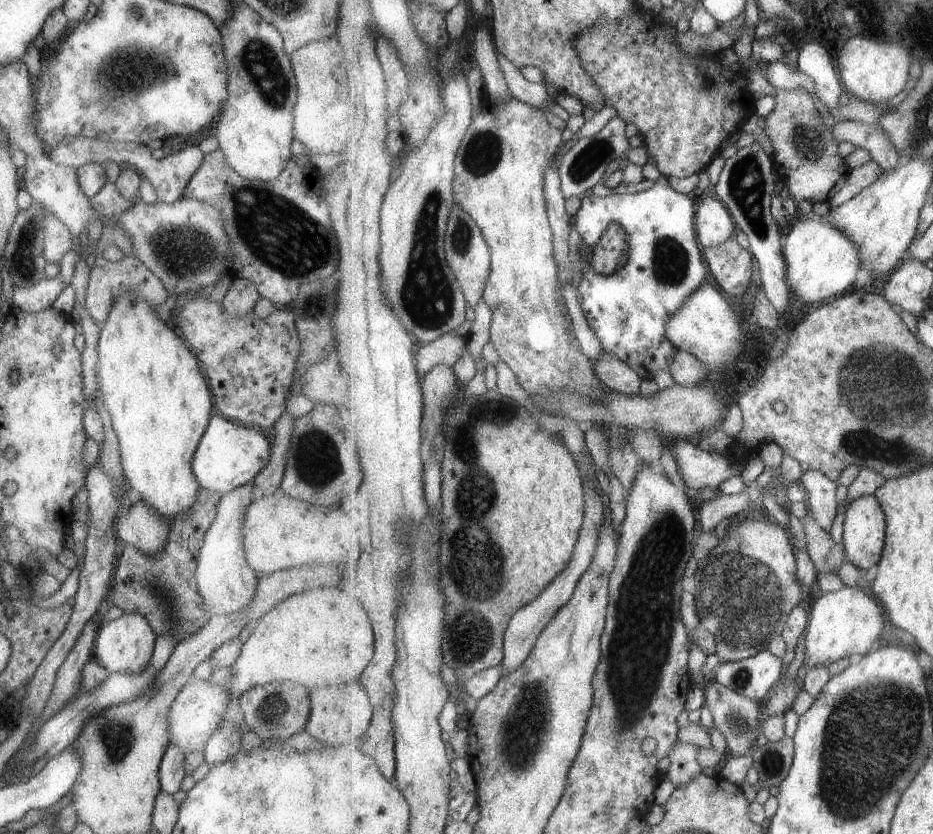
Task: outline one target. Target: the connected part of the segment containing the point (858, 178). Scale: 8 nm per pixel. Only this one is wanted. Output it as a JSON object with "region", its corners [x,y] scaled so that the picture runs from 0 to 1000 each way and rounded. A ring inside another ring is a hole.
{"region":[[[939,192],[917,201],[913,205],[909,218],[900,224],[890,240],[892,247],[902,247],[910,240],[917,237],[927,225],[930,225],[934,221],[939,221],[942,213],[945,213],[947,209],[947,201],[944,197],[941,197]]]}

